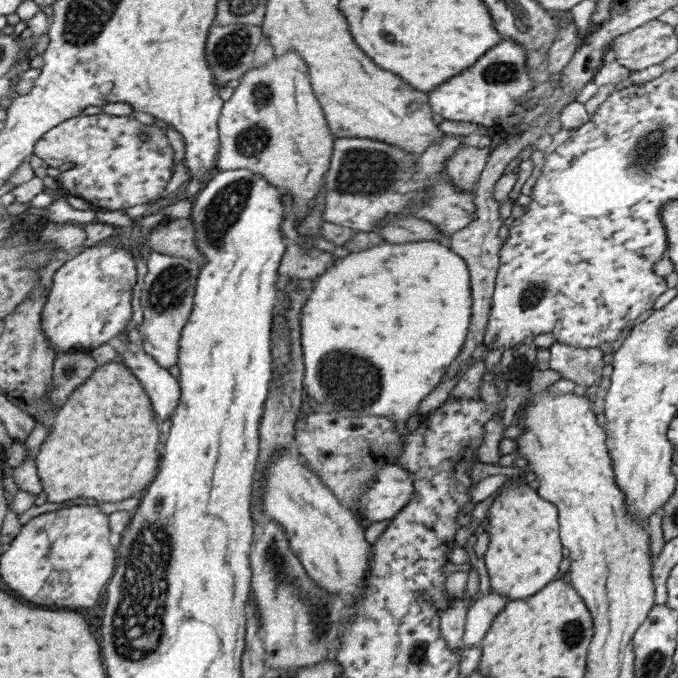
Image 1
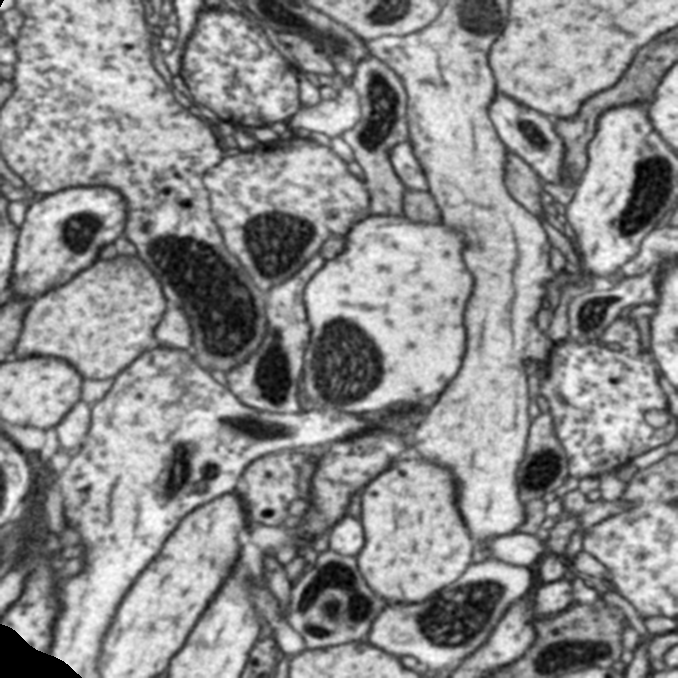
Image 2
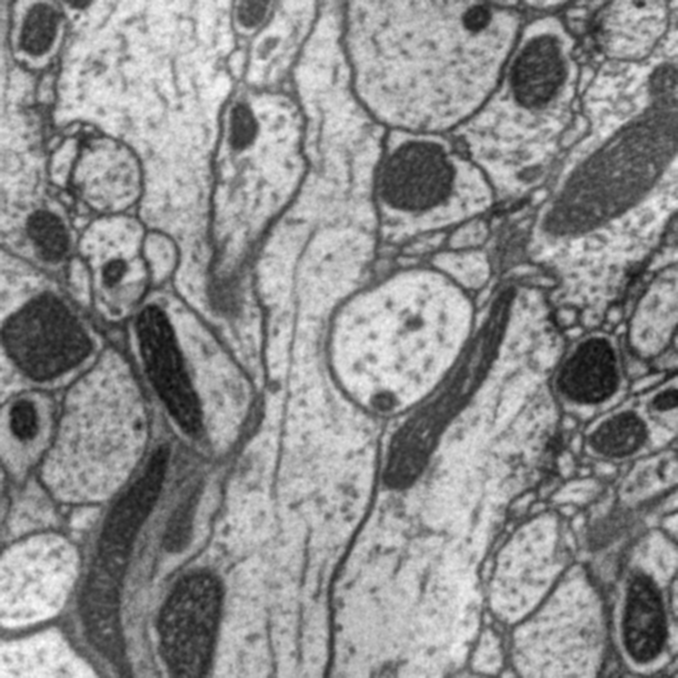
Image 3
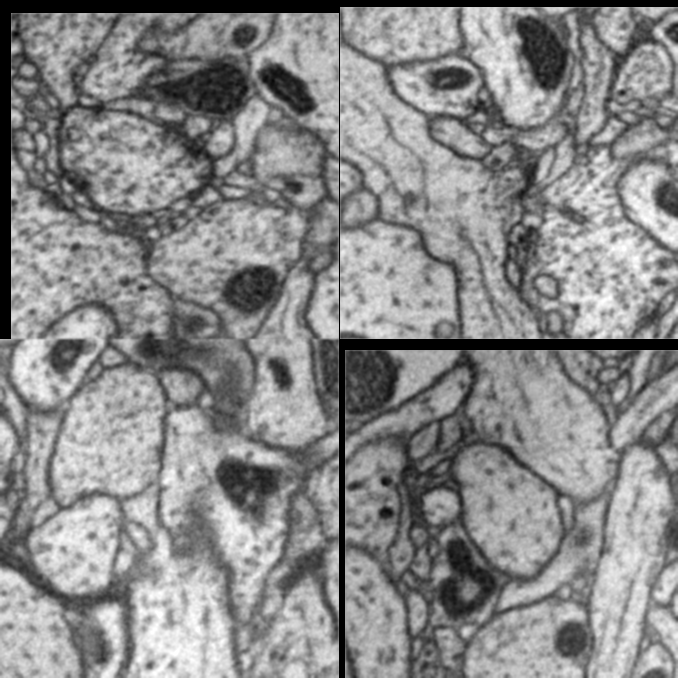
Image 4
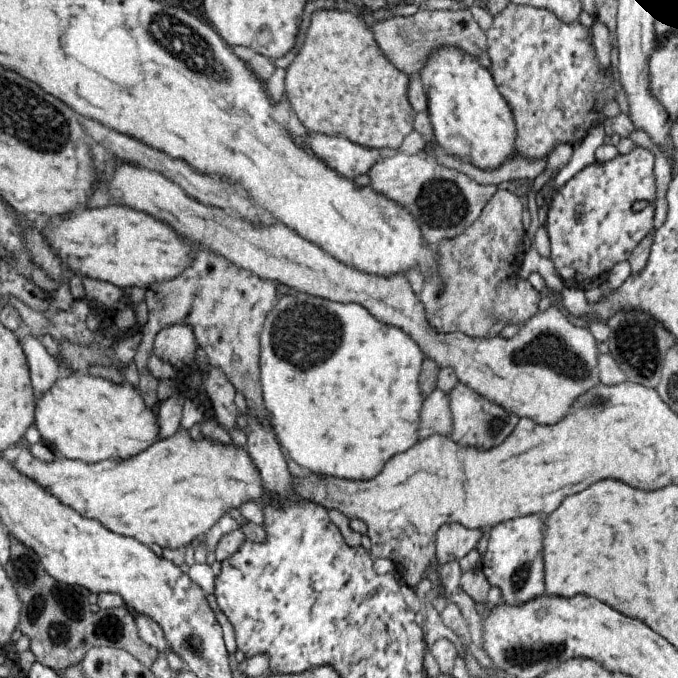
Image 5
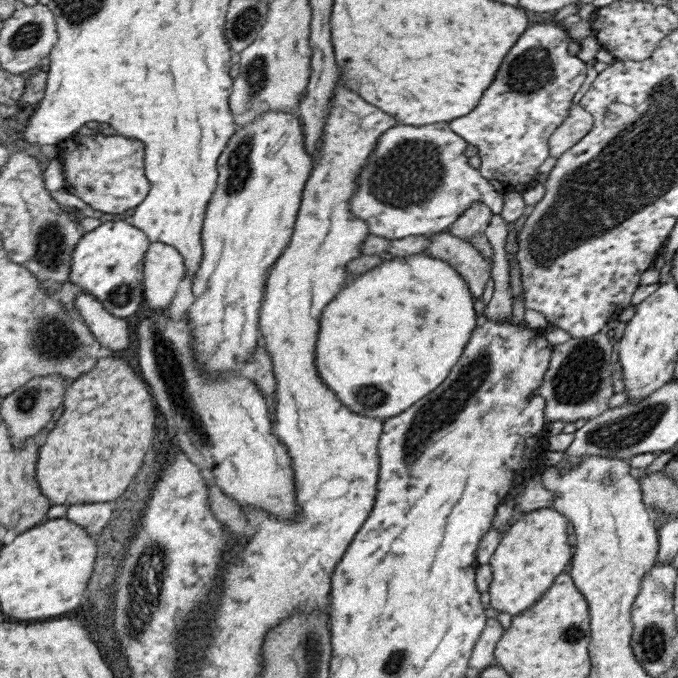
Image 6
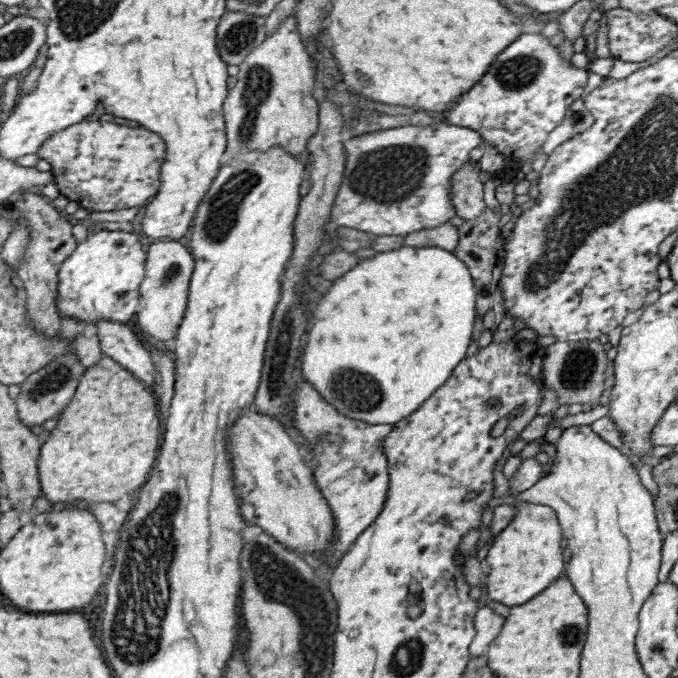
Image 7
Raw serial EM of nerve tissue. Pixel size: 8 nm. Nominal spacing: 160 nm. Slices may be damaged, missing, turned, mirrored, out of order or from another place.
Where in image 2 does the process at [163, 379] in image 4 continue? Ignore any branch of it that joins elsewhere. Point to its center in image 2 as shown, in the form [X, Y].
[173, 331]

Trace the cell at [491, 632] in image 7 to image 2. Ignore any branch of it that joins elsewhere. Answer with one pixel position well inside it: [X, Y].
[445, 628]

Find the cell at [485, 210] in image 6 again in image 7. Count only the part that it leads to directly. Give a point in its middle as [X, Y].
[466, 188]

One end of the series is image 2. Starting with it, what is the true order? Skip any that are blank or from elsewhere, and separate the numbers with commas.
2, 4, 5, 1, 7, 6, 3

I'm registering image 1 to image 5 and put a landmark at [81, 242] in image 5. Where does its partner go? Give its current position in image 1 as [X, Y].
[362, 614]

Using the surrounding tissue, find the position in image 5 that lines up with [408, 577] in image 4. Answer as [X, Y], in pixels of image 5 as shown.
[106, 298]

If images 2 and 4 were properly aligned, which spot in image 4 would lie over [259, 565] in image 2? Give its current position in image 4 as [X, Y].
[381, 586]

